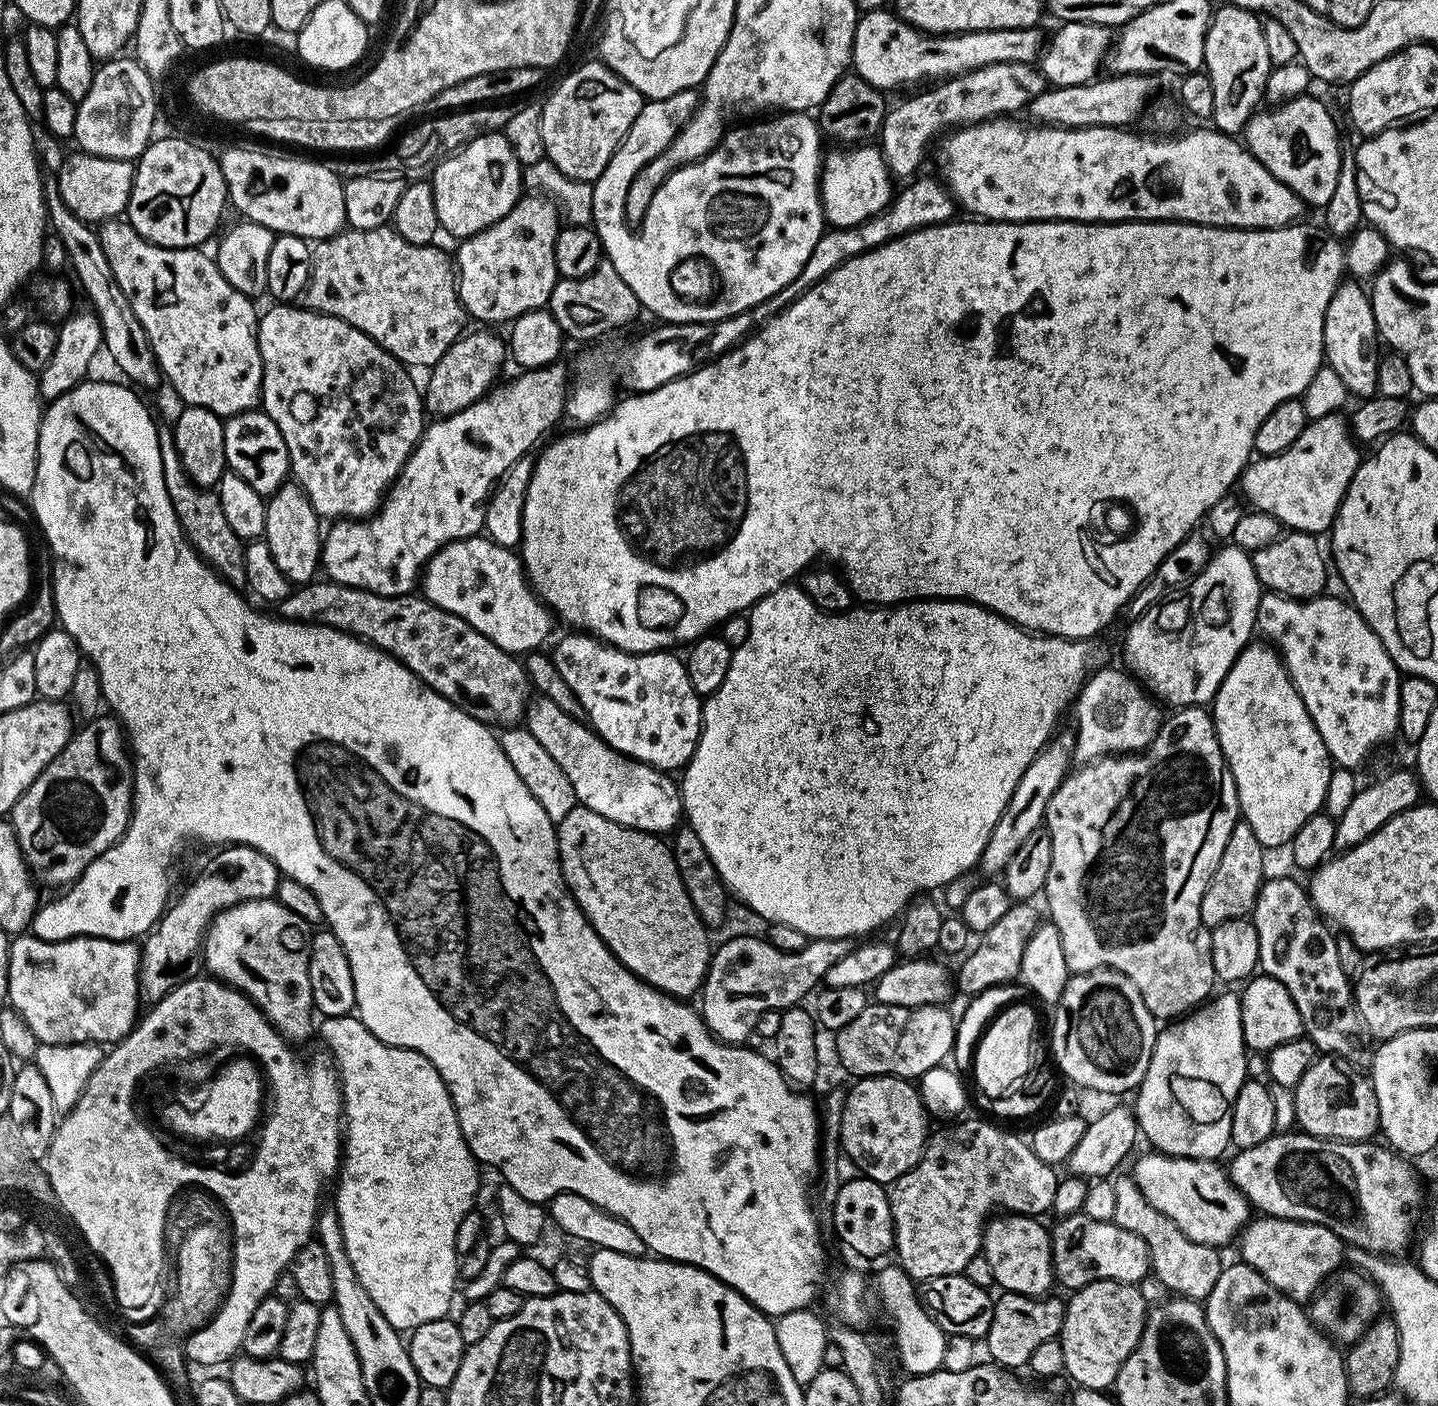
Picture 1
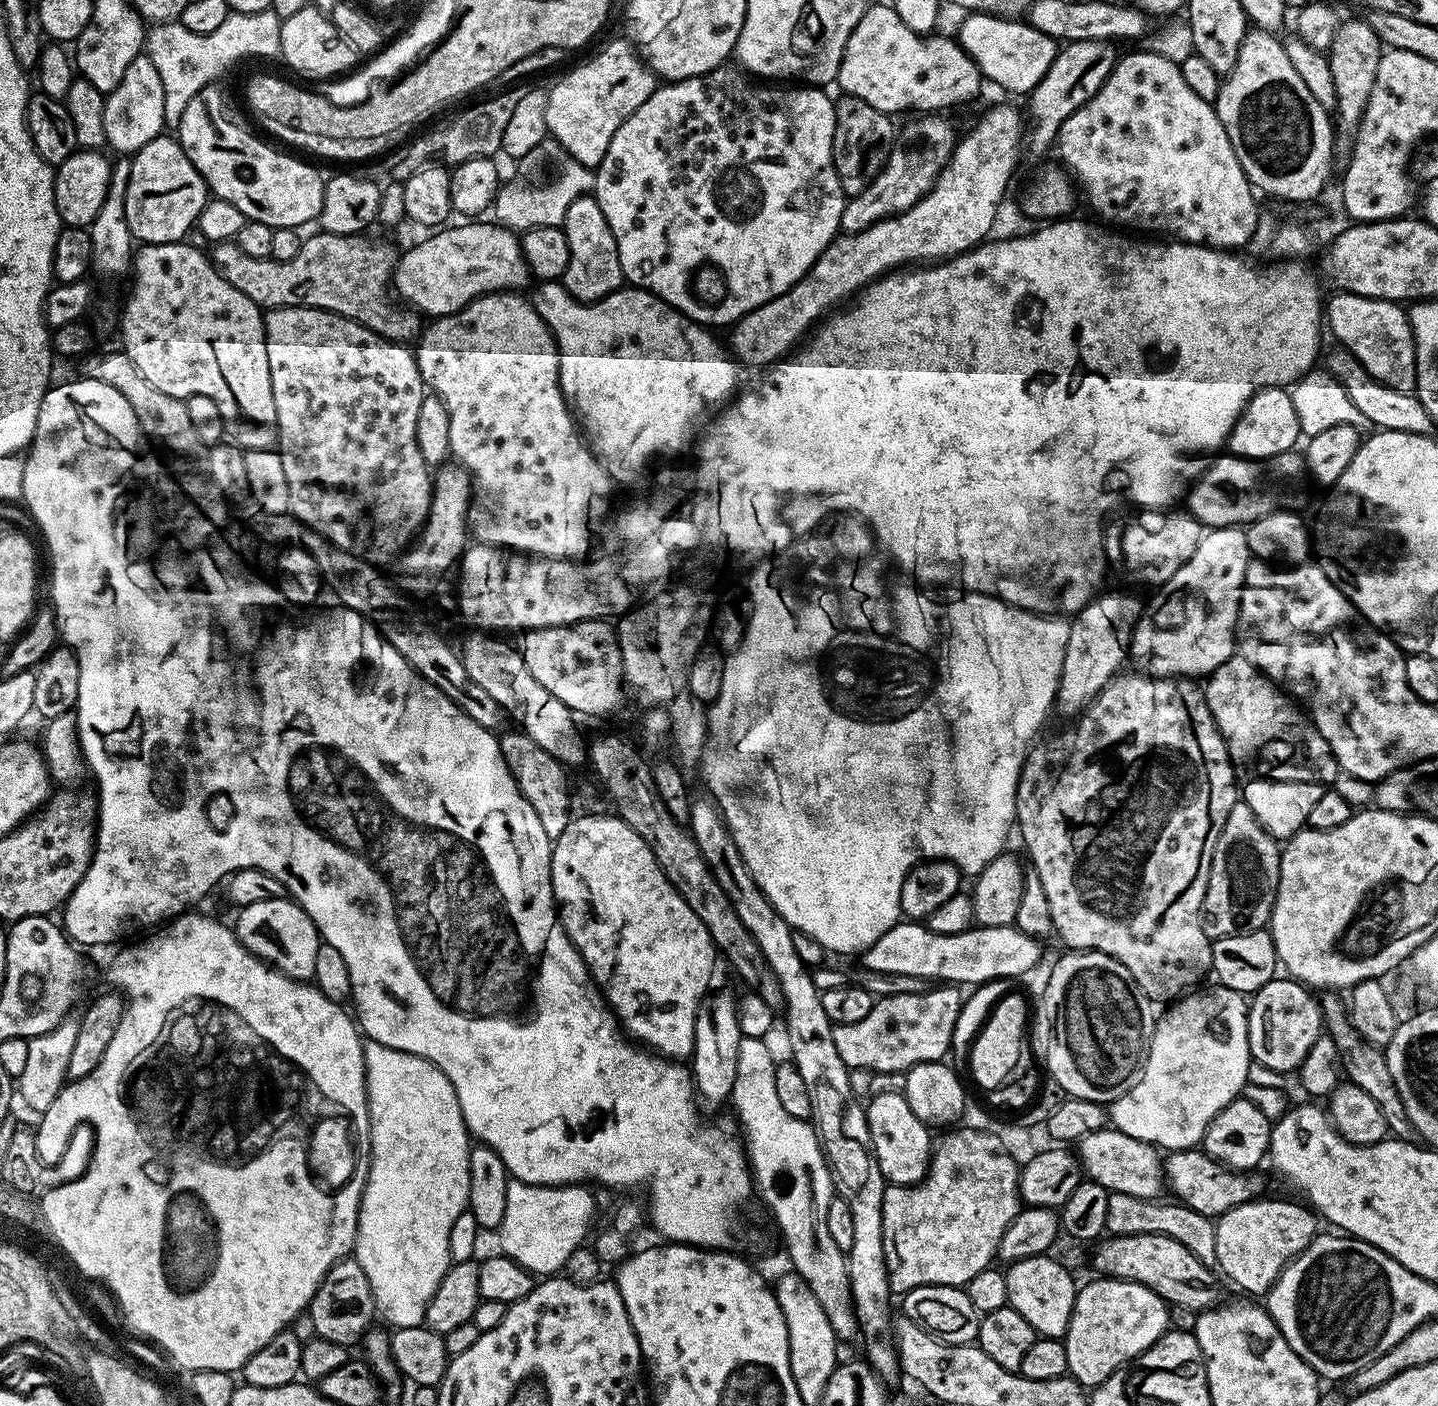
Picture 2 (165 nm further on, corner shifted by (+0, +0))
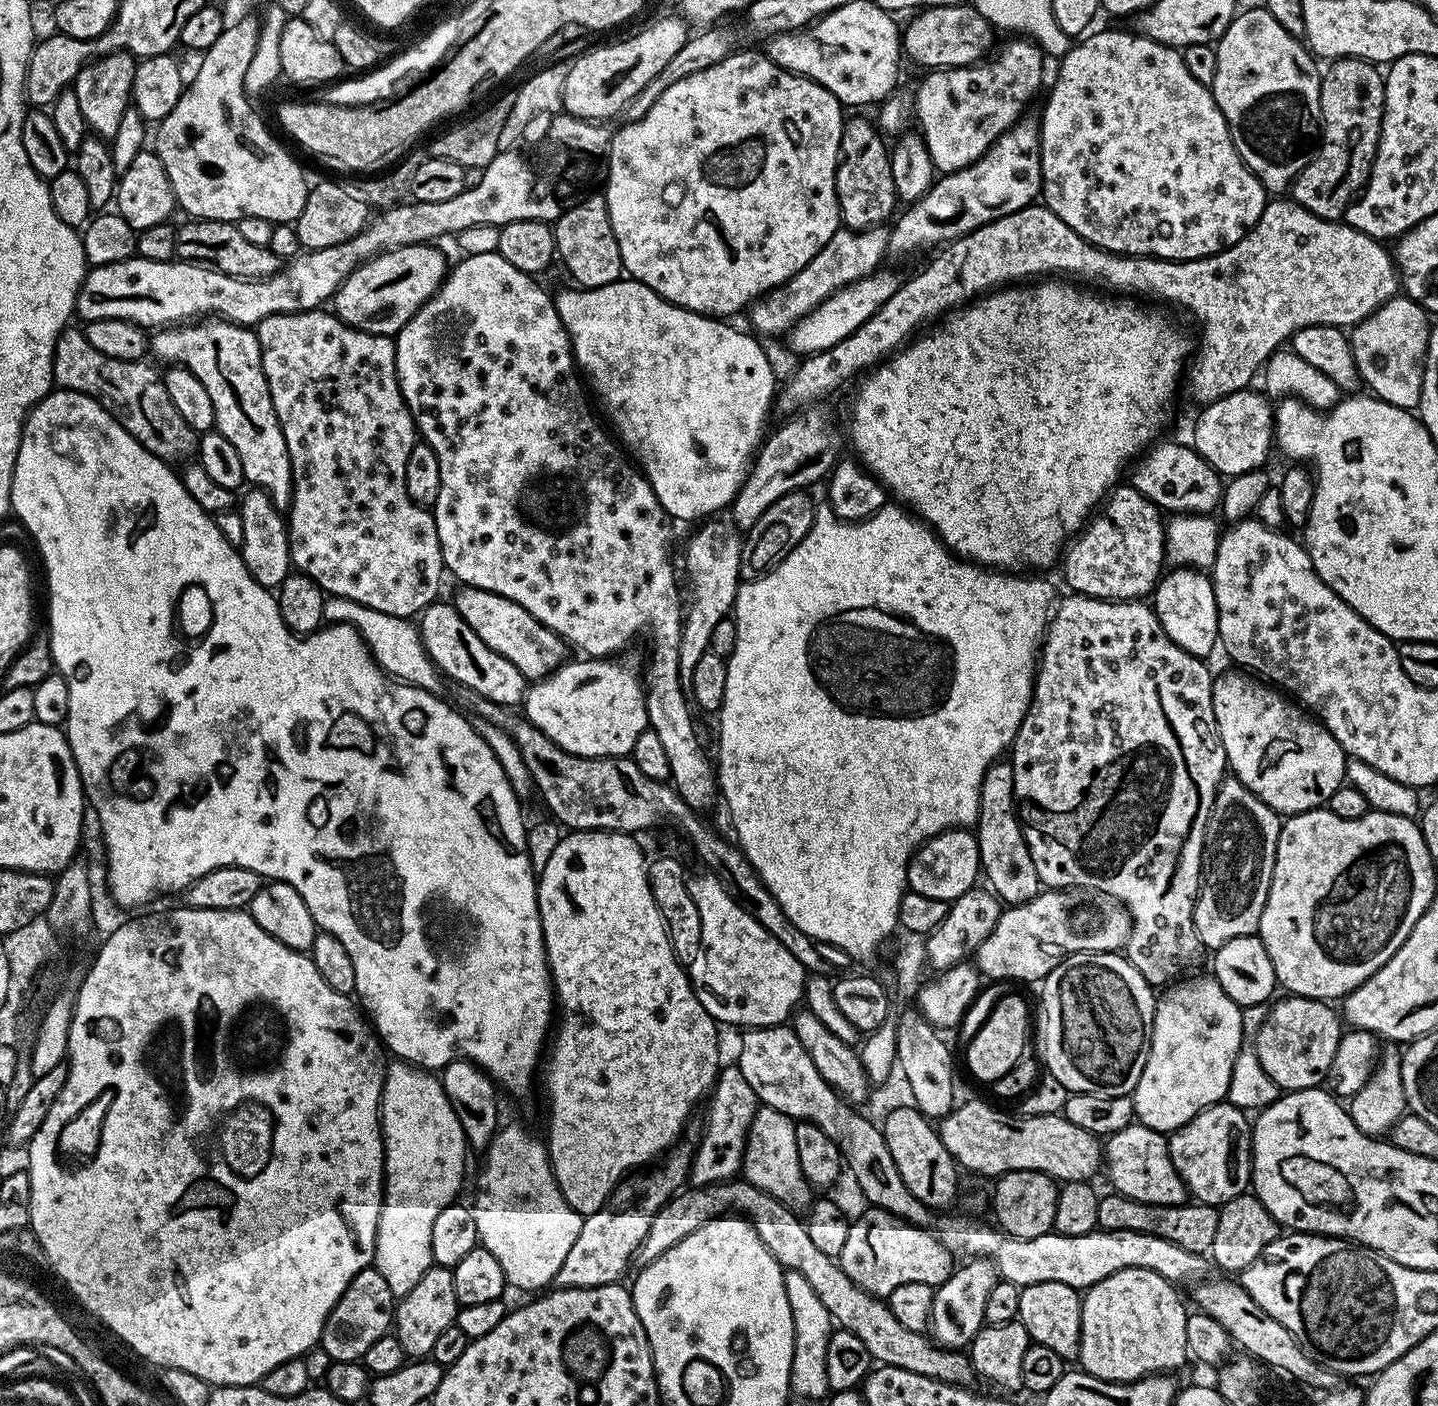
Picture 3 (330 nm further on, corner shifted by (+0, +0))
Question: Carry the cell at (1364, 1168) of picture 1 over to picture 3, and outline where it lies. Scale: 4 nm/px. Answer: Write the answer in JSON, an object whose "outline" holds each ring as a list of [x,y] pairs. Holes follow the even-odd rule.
{"outline":[[[1133,1122],[1107,1137],[1102,1148],[1102,1164],[1108,1168],[1108,1180],[1115,1191],[1126,1198],[1134,1198],[1147,1204],[1183,1204],[1190,1193],[1168,1153],[1168,1136],[1156,1132],[1145,1124]]]}

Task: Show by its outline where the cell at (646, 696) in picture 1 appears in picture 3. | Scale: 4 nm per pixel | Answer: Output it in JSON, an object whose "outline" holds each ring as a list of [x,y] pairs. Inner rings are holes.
{"outline":[[[460,586],[457,589],[454,599],[456,613],[466,622],[466,626],[470,626],[470,630],[474,630],[474,634],[478,634],[478,638],[482,638],[482,642],[486,642],[486,646],[490,646],[490,650],[502,654],[506,662],[514,662],[525,681],[543,680],[565,663],[564,641],[522,610],[522,606],[481,588]]]}

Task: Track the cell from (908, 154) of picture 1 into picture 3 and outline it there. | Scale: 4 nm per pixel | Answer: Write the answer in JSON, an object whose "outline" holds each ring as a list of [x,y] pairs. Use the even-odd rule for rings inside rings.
{"outline":[[[841,226],[830,238],[830,242],[826,242],[826,246],[822,246],[822,250],[814,254],[811,262],[802,270],[798,270],[798,274],[788,279],[787,284],[764,293],[751,305],[752,324],[757,328],[755,331],[761,337],[783,337],[803,316],[815,310],[830,294],[877,271],[885,263],[884,256],[889,255],[888,234],[889,229],[884,226],[860,231]]]}

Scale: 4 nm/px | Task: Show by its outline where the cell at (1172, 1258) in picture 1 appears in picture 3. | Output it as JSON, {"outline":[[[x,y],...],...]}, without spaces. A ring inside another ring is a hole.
{"outline":[[[1119,1194],[1111,1195],[1101,1195],[1098,1202],[1096,1223],[1103,1231],[1134,1230],[1142,1234],[1154,1234],[1158,1238],[1166,1238],[1170,1242],[1182,1246],[1182,1250],[1201,1254],[1211,1253],[1214,1246],[1214,1234],[1218,1231],[1219,1207],[1199,1202],[1162,1206],[1161,1204],[1138,1202],[1134,1198],[1126,1198]]]}

